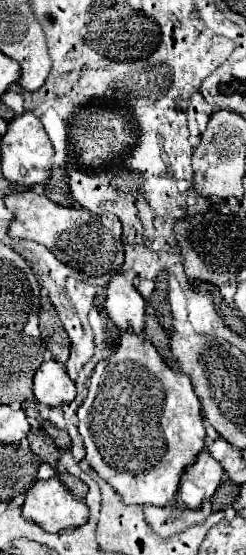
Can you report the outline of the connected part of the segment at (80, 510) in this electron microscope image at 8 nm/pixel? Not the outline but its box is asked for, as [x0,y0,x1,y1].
[22,476,88,532]

